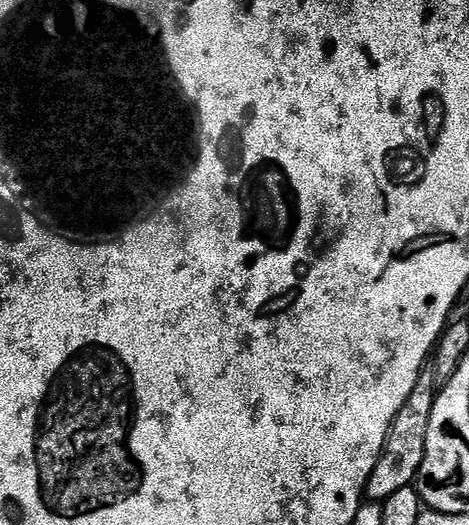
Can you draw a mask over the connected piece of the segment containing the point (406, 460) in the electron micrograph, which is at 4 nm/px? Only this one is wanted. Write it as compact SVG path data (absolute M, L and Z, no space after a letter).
M426 367L420 372L418 383L414 383L414 391L410 391L410 399L402 403L402 411L394 415L394 423L388 432L382 455L370 471L370 479L366 483L364 492L367 500L383 503L402 491L402 487L413 484L419 478L422 459L426 459L426 431L430 427L430 414L434 411L434 403L438 392L438 378L435 368Z

